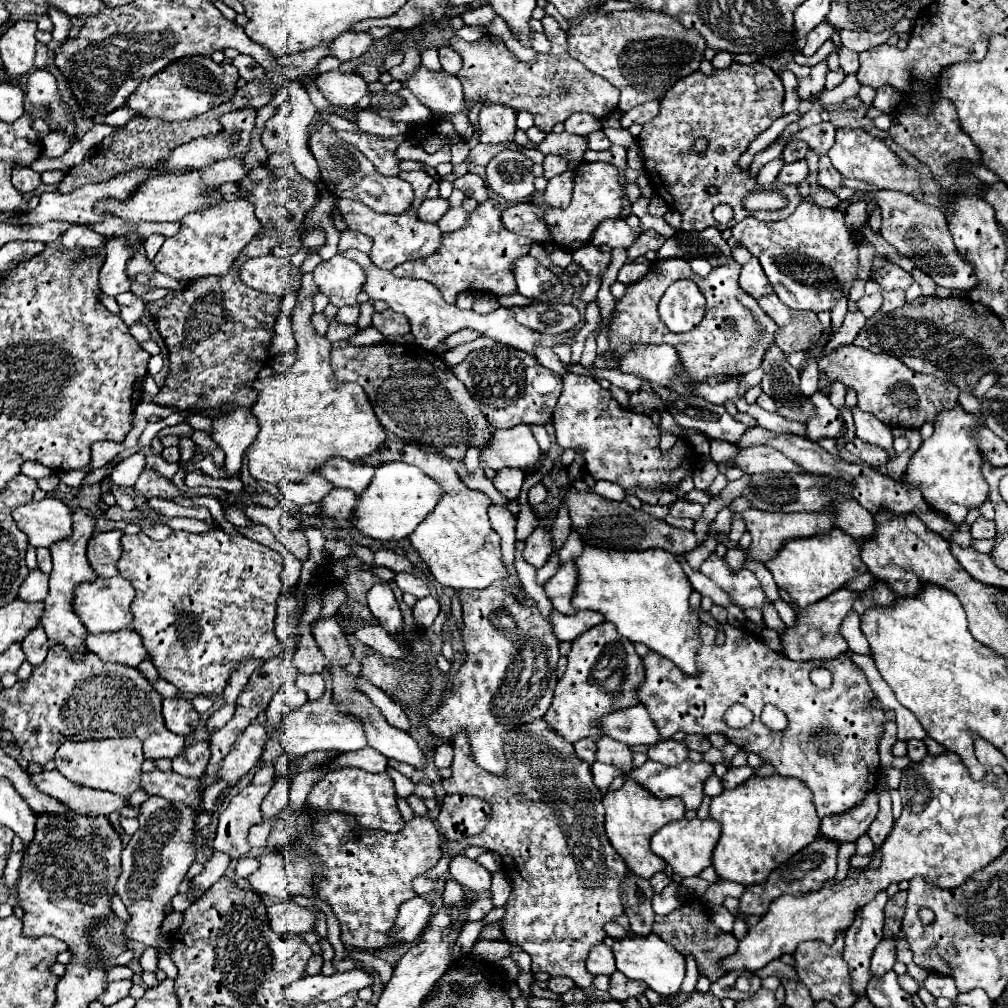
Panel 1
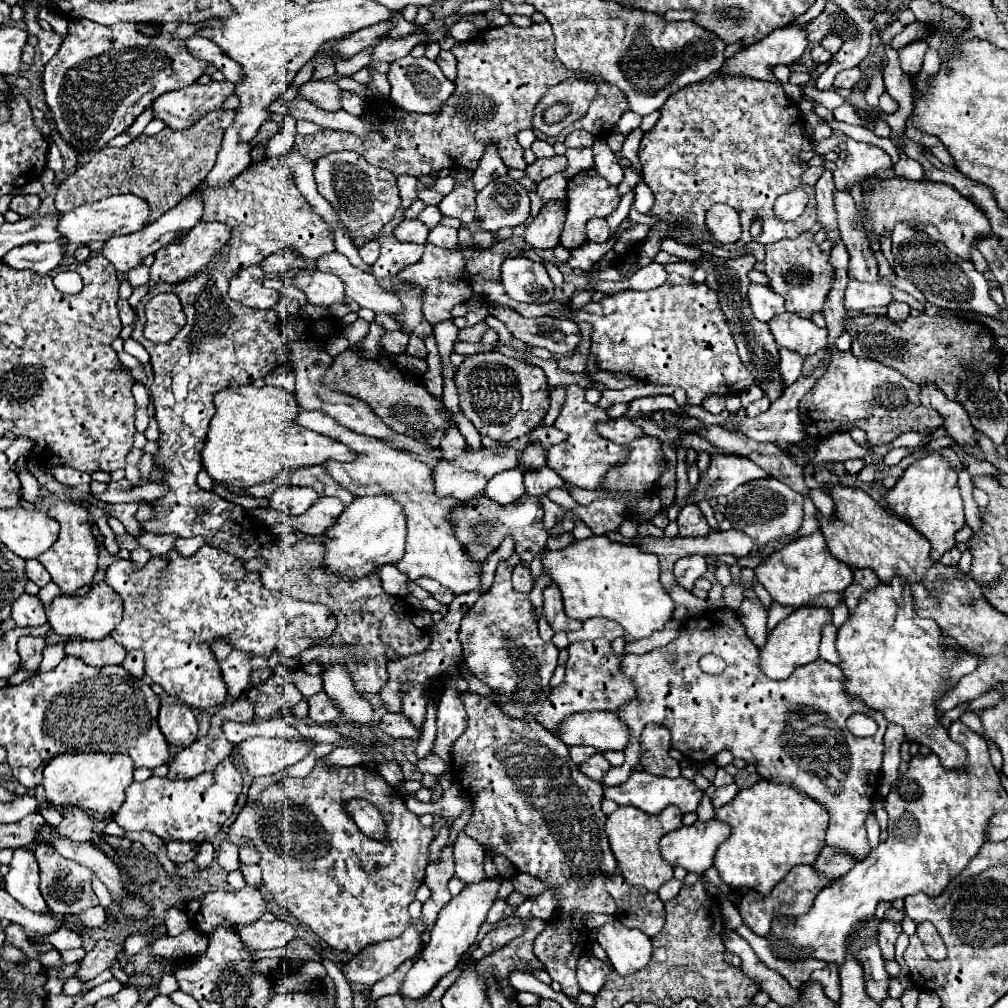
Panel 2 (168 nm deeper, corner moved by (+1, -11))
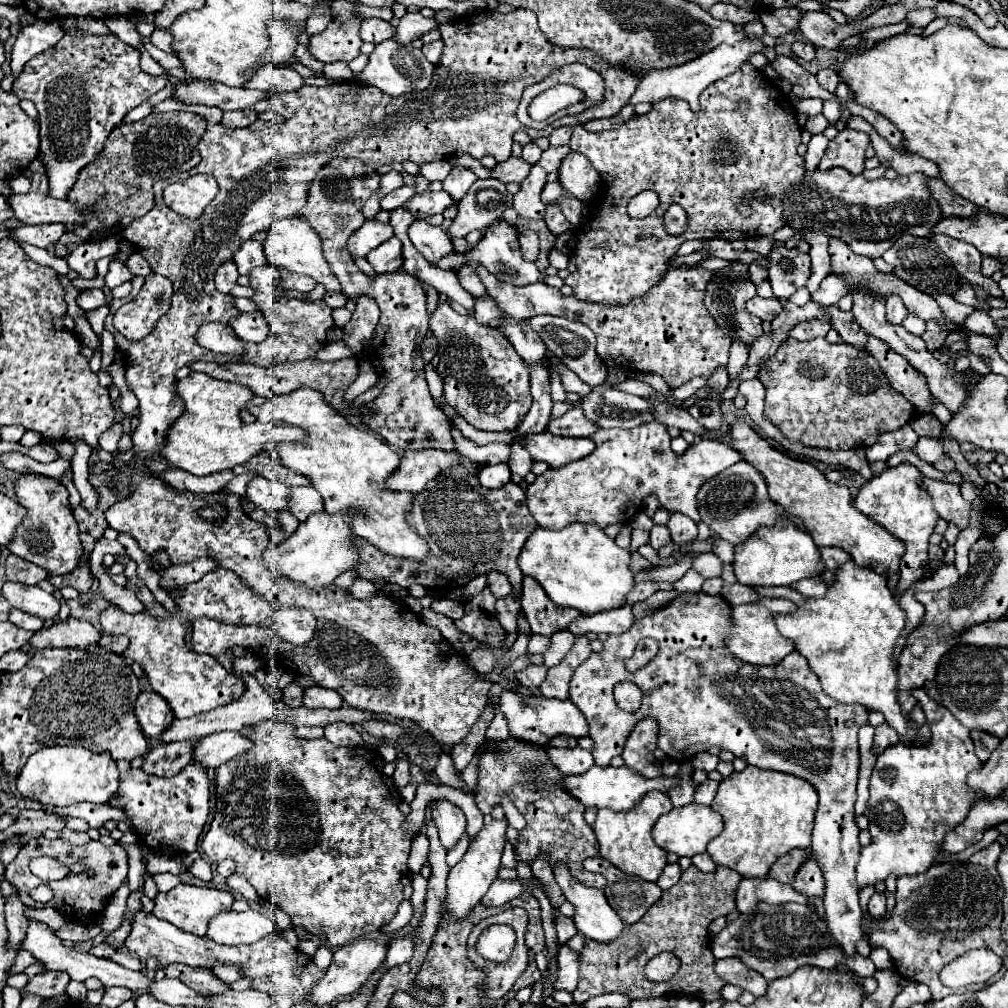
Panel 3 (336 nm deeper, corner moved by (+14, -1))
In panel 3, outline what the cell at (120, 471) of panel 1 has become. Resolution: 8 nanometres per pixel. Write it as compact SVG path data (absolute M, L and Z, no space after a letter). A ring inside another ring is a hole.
M116 421L110 429L106 429L106 433L102 433L102 437L98 437L98 445L104 451L116 451L118 449L118 439L122 437L122 425Z

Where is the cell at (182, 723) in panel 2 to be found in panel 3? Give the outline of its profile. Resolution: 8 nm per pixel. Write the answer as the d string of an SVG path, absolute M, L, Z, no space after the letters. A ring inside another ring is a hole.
M142 691L134 703L134 715L146 737L158 737L174 721L168 703L154 691Z

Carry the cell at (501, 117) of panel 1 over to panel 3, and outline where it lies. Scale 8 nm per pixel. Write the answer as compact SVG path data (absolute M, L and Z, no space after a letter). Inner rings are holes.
M454 167L450 171L450 175L442 181L442 185L444 185L444 191L454 199L454 203L458 203L468 193L468 189L472 187L474 181L476 181L476 175L472 171L462 169L462 167Z

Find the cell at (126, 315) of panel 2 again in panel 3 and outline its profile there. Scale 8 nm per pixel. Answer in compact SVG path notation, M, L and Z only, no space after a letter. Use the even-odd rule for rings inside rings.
M88 289L78 295L78 305L82 309L96 309L106 305L106 295L100 289Z

